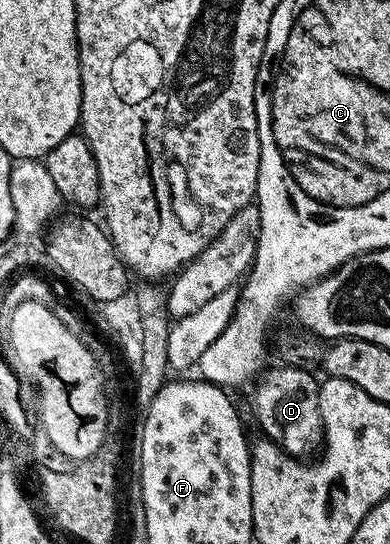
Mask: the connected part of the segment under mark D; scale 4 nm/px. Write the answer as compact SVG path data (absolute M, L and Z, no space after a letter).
M276 365L270 371L263 376L264 384L257 389L252 399L256 406L256 419L264 430L261 432L286 454L295 459L311 460L324 446L324 422L320 408L321 380L315 379L317 376L313 372L297 367Z

